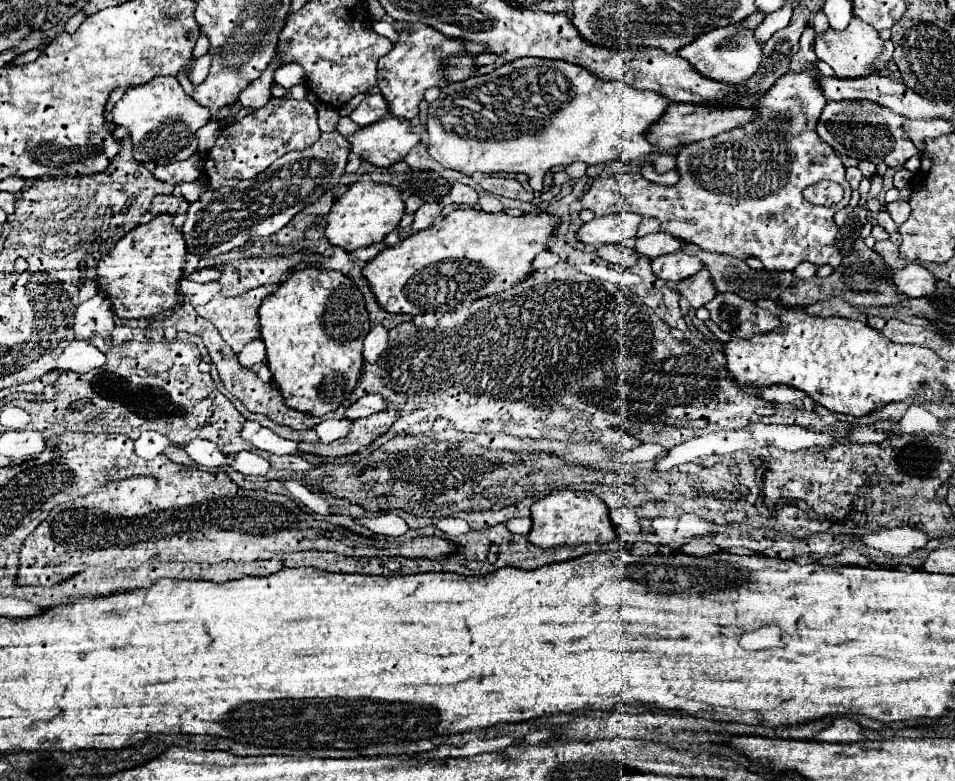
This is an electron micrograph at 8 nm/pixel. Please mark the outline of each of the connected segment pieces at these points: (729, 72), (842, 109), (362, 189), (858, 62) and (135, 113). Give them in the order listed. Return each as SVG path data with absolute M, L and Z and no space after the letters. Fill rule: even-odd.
M731 24L701 34L695 42L683 46L683 50L679 50L677 54L709 80L739 84L751 78L751 74L755 74L755 70L759 68L759 62L763 62L763 46L765 44L759 44L759 40L755 38L755 30L743 28L741 24Z
M841 100L841 102L827 102L823 114L817 124L817 134L831 144L839 154L851 158L869 158L869 160L883 160L887 166L899 168L911 156L917 154L913 142L903 132L905 118L893 114L885 106L879 106L869 100Z
M361 174L361 180L351 184L347 192L331 206L325 236L333 246L341 246L343 250L353 252L361 246L371 246L383 240L399 224L403 212L405 204L401 200L401 192L395 186L377 184L369 178L369 174Z
M853 18L849 26L841 32L827 30L823 36L815 38L815 54L819 60L827 62L833 70L835 76L839 78L865 78L865 76L885 76L887 70L875 68L875 60L883 50L883 40L879 38L879 32L873 26L867 26L863 20Z
M171 76L153 78L147 84L129 88L123 98L115 104L113 122L115 126L125 126L133 138L133 156L139 162L155 162L169 164L177 160L189 158L197 150L197 138L181 138L181 124L187 136L193 136L201 126L205 126L211 118L211 112L205 106L199 106Z

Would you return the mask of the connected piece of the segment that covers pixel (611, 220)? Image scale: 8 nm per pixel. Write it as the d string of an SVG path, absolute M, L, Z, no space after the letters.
M609 214L597 216L591 222L583 224L577 238L587 244L623 244L629 238L637 236L637 228L643 218L639 214Z

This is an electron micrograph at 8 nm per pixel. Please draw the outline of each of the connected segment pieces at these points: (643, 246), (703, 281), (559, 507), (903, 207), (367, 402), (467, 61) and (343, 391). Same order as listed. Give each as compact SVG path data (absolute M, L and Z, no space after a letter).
M655 232L655 234L647 234L643 238L637 238L637 246L635 250L647 258L657 258L663 254L675 254L681 252L685 242L679 242L679 238L671 238L669 234L663 232Z
M703 266L703 270L699 274L679 282L677 290L679 290L679 294L683 294L689 300L689 304L693 308L705 306L717 294L715 292L715 284L711 282L711 276L707 274L707 266Z
M551 492L531 506L531 520L533 528L529 532L529 542L539 548L555 548L583 542L611 542L617 538L617 532L609 518L609 508L591 492Z
M897 200L897 202L891 202L885 206L885 210L891 214L891 218L897 222L897 224L903 224L909 214L911 214L911 208L909 208L909 202L907 200Z
M367 394L363 398L359 398L355 404L351 404L347 410L345 410L345 418L347 420L357 420L357 418L363 418L363 416L369 416L373 412L379 412L385 408L385 400L379 398L377 394Z
M469 52L461 54L459 58L451 58L451 62L447 64L447 80L449 82L465 80L465 78L473 76L473 68L475 68L475 62Z
M305 266L281 282L259 306L267 362L285 404L311 416L325 416L345 404L363 366L363 340L371 328L357 284L335 270Z

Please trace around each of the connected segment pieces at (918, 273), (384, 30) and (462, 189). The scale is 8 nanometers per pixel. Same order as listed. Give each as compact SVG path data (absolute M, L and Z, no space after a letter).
M909 264L901 270L895 270L891 280L897 284L897 290L909 298L935 294L937 282L939 282L933 272L929 272L925 266L919 266L919 264Z
M375 20L373 22L373 30L377 32L377 34L381 34L381 36L385 36L385 38L389 38L391 42L397 42L397 34L395 34L395 28L389 24L389 22L385 22L385 20Z
M453 184L451 192L449 192L451 202L455 204L463 204L463 206L475 206L477 204L477 190L467 186L467 184Z

